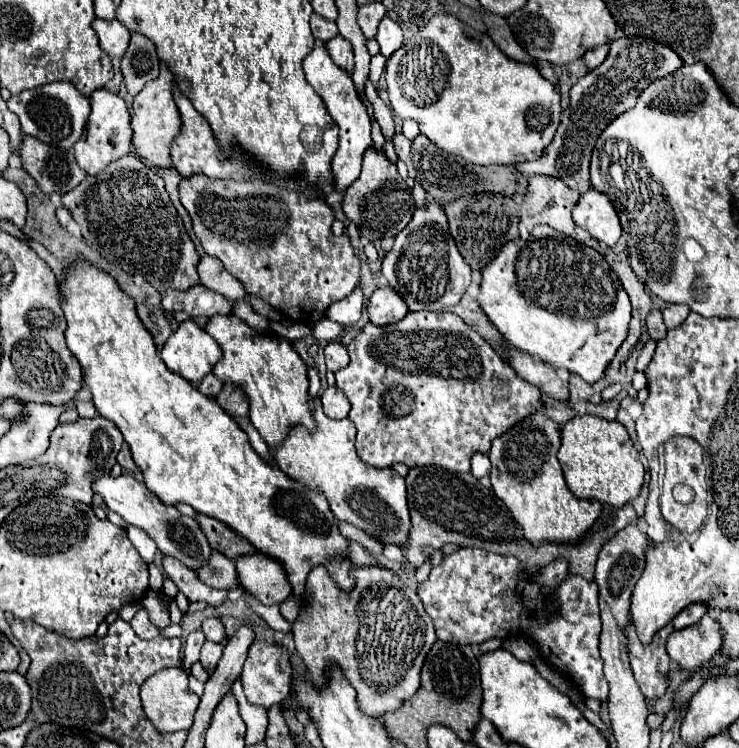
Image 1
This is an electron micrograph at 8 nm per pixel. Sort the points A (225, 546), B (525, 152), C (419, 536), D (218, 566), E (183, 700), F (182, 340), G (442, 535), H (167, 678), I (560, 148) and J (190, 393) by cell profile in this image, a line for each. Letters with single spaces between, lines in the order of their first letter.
A
B
C G
D
E H
F
I
J

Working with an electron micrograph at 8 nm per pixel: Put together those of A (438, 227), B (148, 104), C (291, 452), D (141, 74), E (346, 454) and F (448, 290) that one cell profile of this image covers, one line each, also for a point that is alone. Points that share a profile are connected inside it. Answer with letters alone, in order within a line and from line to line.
A F
B
C E
D

